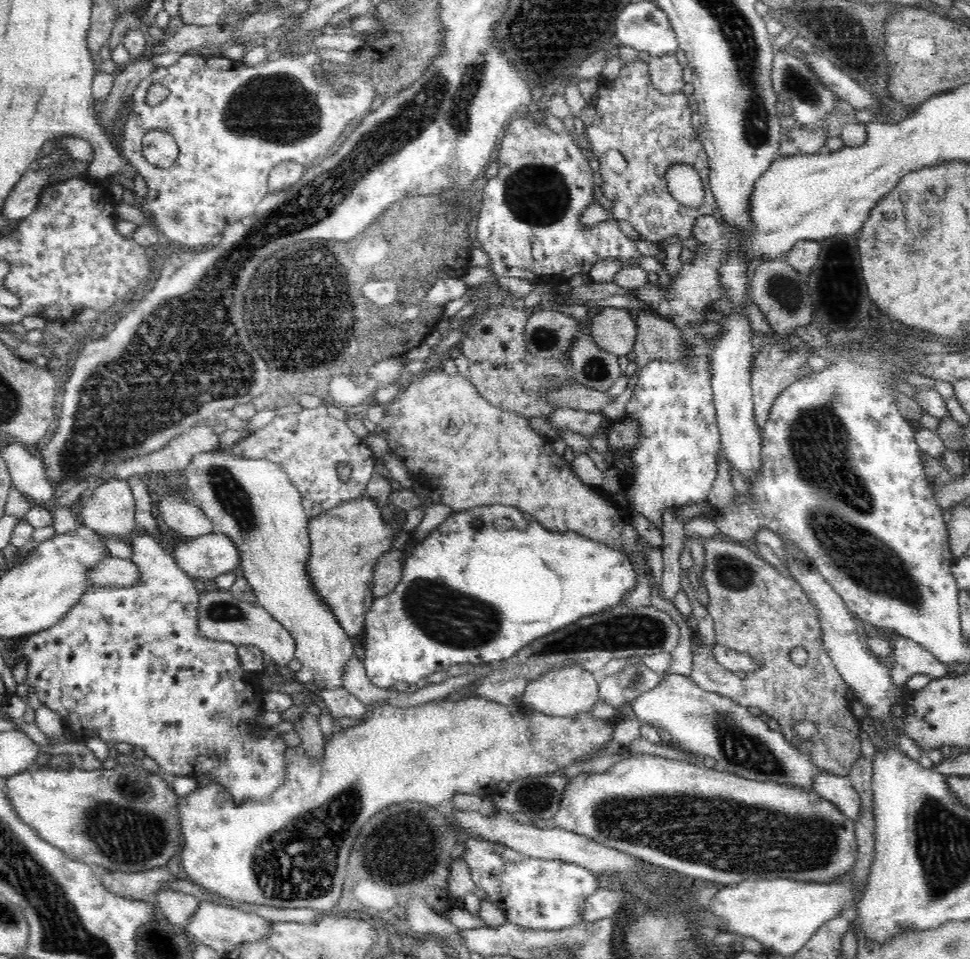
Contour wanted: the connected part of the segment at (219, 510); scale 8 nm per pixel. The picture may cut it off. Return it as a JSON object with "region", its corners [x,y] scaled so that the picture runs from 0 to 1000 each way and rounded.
{"region":[[[224,466],[221,469],[212,470],[211,472],[202,472],[198,477],[197,483],[191,490],[191,497],[193,505],[193,511],[197,513],[197,516],[203,520],[207,531],[211,534],[212,539],[219,544],[220,554],[222,556],[231,556],[234,560],[237,560],[243,570],[245,570],[245,577],[247,577],[247,592],[252,604],[256,605],[258,612],[262,614],[262,620],[264,620],[264,627],[266,630],[273,634],[301,663],[305,670],[304,685],[310,690],[310,698],[304,701],[304,709],[306,711],[330,713],[336,719],[344,719],[344,717],[351,717],[355,713],[355,694],[357,690],[363,686],[365,682],[365,674],[360,661],[351,653],[351,650],[346,647],[343,638],[335,631],[335,628],[331,625],[331,621],[325,617],[323,609],[320,607],[316,597],[316,584],[320,578],[320,562],[319,562],[319,542],[315,537],[313,529],[311,528],[311,516],[309,512],[303,507],[303,504],[299,502],[295,491],[289,487],[289,485],[274,479],[258,479],[252,478],[245,474],[239,474],[237,470]]]}

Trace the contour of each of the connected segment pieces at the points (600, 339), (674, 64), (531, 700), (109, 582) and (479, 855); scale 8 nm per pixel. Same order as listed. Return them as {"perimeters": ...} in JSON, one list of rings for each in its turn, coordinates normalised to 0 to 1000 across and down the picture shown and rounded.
{"perimeters":[[[[622,321],[608,334],[608,343],[619,363],[634,370],[652,371],[657,344],[653,325],[641,321]]],[[[696,55],[671,58],[669,76],[674,91],[685,98],[703,97],[707,90],[705,70]]],[[[590,692],[584,697],[569,699],[553,709],[546,709],[538,724],[538,734],[548,741],[569,748],[592,748],[602,742],[608,743],[616,728],[618,713],[614,712],[610,702]]],[[[114,580],[106,586],[101,586],[95,592],[95,599],[91,601],[91,606],[95,611],[130,613],[144,607],[144,595],[142,595],[142,589],[138,589],[136,583]]],[[[485,873],[478,878],[480,888],[476,896],[480,898],[487,918],[494,928],[500,930],[502,940],[520,951],[522,961],[547,971],[578,971],[602,961],[599,947],[603,938],[618,926],[616,914],[596,901],[588,901],[579,897],[559,897],[531,888],[515,878]]]]}

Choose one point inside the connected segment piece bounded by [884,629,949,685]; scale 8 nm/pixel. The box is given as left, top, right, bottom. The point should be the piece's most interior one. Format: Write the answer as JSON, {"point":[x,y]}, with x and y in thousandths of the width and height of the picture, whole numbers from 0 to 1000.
{"point":[938,686]}

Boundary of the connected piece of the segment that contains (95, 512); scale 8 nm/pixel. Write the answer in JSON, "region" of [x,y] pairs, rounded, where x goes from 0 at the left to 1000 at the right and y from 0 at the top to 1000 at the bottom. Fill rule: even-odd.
{"region":[[[113,499],[98,509],[95,517],[79,531],[82,545],[118,561],[134,559],[140,545],[140,525],[131,502]]]}

